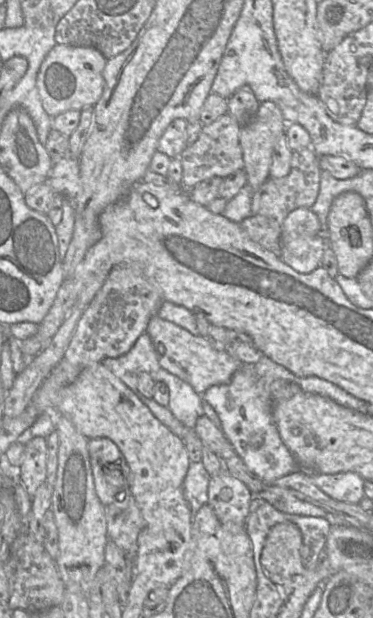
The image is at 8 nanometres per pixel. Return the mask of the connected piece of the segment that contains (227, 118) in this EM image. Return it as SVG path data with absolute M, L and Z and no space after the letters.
M229 112L215 122L204 125L197 140L187 144L178 156L182 165L181 184L186 189L194 187L205 180L222 177L225 178L244 168L243 152L239 135L242 125Z

